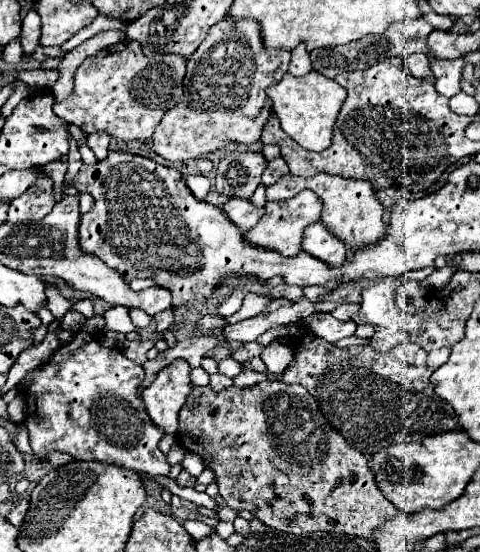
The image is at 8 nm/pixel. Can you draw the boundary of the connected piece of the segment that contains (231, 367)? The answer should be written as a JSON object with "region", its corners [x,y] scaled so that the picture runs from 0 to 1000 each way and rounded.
{"region":[[[471,649],[471,652],[458,652],[458,659],[454,659],[454,674],[458,678],[475,678],[475,681],[496,681],[500,678],[500,670],[504,670],[504,659],[496,659],[488,649]]]}

